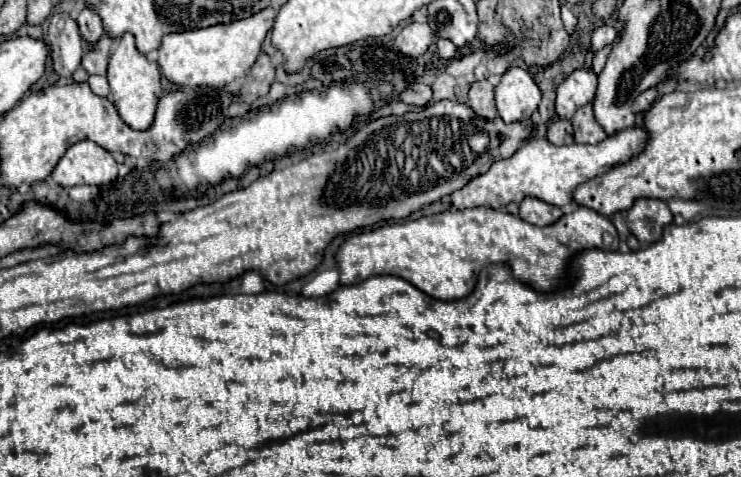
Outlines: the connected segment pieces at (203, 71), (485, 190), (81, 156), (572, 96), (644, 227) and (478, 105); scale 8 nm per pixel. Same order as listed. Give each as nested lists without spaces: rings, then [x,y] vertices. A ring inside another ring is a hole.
[[[265,8],[245,20],[231,20],[227,24],[215,24],[209,28],[173,32],[163,38],[159,48],[159,68],[169,82],[179,86],[225,86],[237,78],[243,78],[255,64],[267,32],[273,28],[277,10]]]
[[[639,126],[621,130],[617,136],[605,138],[603,142],[599,142],[595,146],[589,146],[589,144],[553,146],[545,138],[531,138],[511,158],[493,162],[485,174],[475,176],[465,188],[461,188],[461,192],[453,192],[451,206],[457,210],[479,208],[479,206],[501,210],[509,202],[519,204],[527,196],[539,198],[553,206],[563,206],[563,204],[571,202],[573,190],[579,184],[583,184],[583,182],[611,170],[613,166],[627,162],[631,156],[635,156],[643,148],[645,138],[647,138],[647,134]]]
[[[81,140],[65,152],[51,176],[67,188],[77,184],[111,184],[117,178],[117,162],[99,144]]]
[[[585,68],[575,70],[557,88],[557,116],[561,120],[571,120],[581,106],[593,102],[595,90],[597,90],[597,74]]]
[[[637,198],[633,208],[627,212],[627,226],[639,242],[655,242],[661,238],[663,226],[673,220],[673,214],[665,200]]]
[[[487,80],[475,82],[469,90],[469,106],[475,110],[477,116],[483,116],[487,120],[493,120],[497,116],[495,98],[493,98],[493,86]]]

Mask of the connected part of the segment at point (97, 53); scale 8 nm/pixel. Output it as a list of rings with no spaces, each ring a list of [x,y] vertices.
[[[103,34],[101,44],[97,44],[97,48],[85,48],[81,66],[87,70],[87,74],[107,74],[107,60],[109,60],[111,44],[113,44],[113,38]]]

